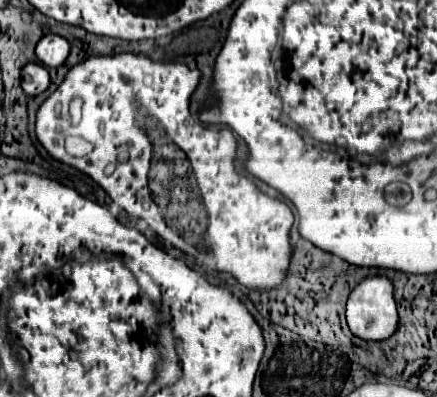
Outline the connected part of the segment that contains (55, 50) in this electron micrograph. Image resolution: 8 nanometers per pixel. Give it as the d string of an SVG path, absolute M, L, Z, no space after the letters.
M49 33L37 43L37 59L45 63L45 67L63 65L67 55L69 55L69 41L59 35Z

